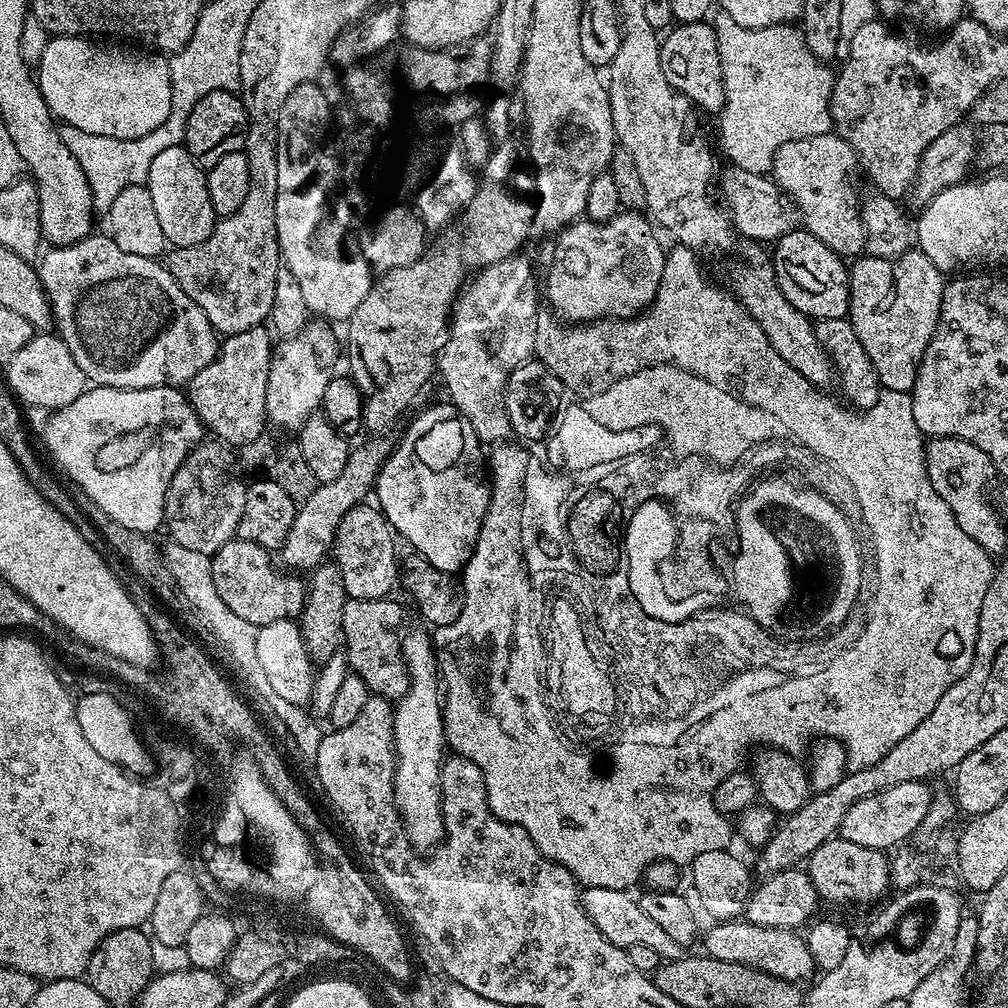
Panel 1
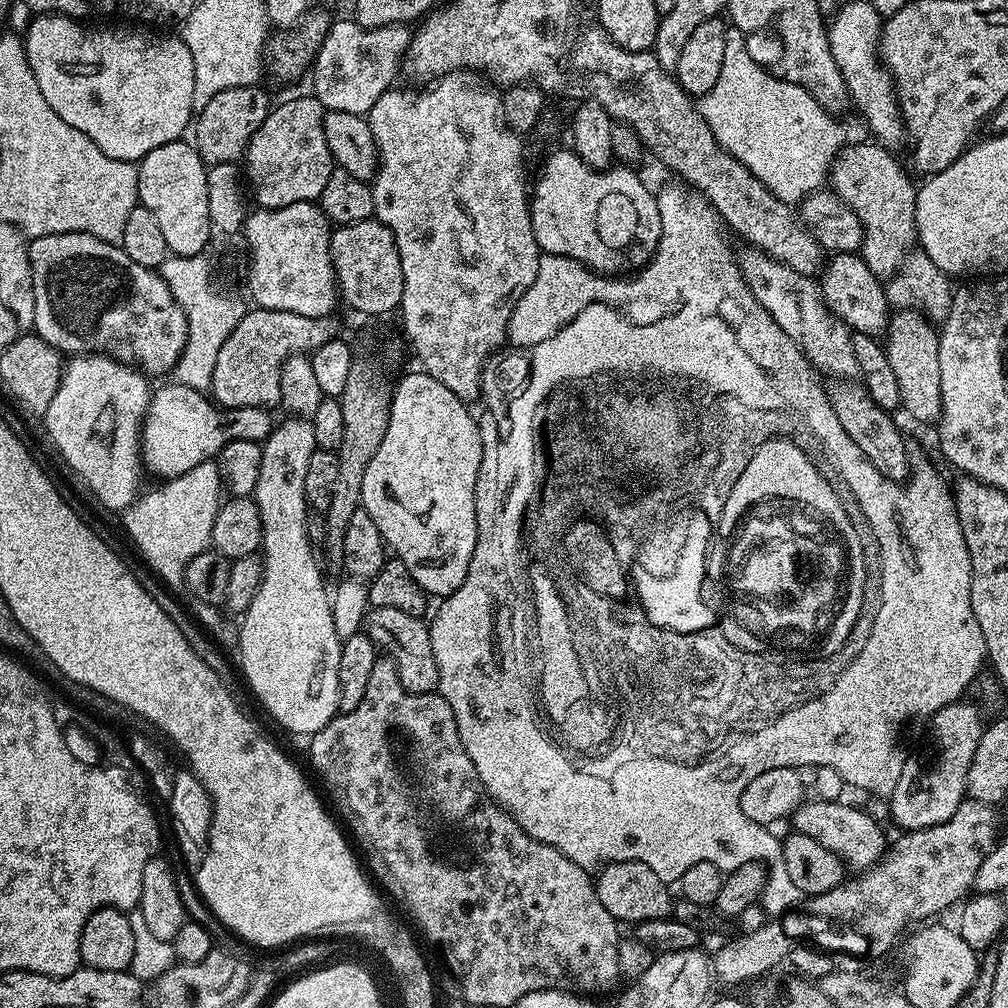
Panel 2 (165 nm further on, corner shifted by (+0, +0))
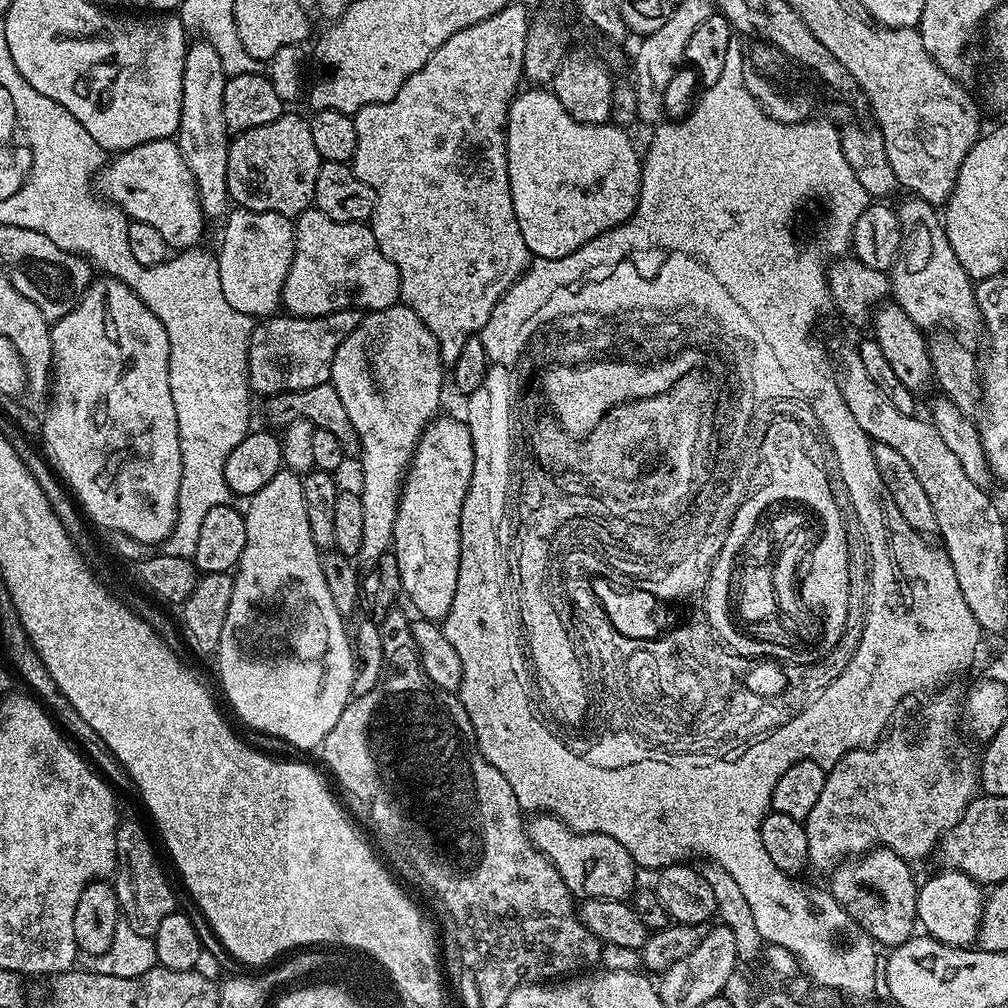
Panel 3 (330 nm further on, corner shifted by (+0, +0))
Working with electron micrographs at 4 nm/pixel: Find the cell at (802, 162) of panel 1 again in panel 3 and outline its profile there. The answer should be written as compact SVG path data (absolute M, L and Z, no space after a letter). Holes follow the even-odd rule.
M913 196L906 199L908 200L898 206L896 211L903 233L908 237L908 244L910 240L910 246L906 244L901 247L896 263L890 269L891 299L907 314L910 322L914 322L921 330L944 329L965 341L972 342L972 339L982 332L974 281L966 274L966 270L962 270L962 262L955 257L954 250L950 247L949 236L945 232L943 219L935 205Z

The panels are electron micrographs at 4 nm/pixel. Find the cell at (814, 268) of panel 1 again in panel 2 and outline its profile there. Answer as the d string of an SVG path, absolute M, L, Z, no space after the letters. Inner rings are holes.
M837 252L825 263L819 277L820 293L830 311L848 325L853 332L867 336L883 337L888 330L890 305L884 293L881 277L874 275L866 266L864 257L855 252Z

